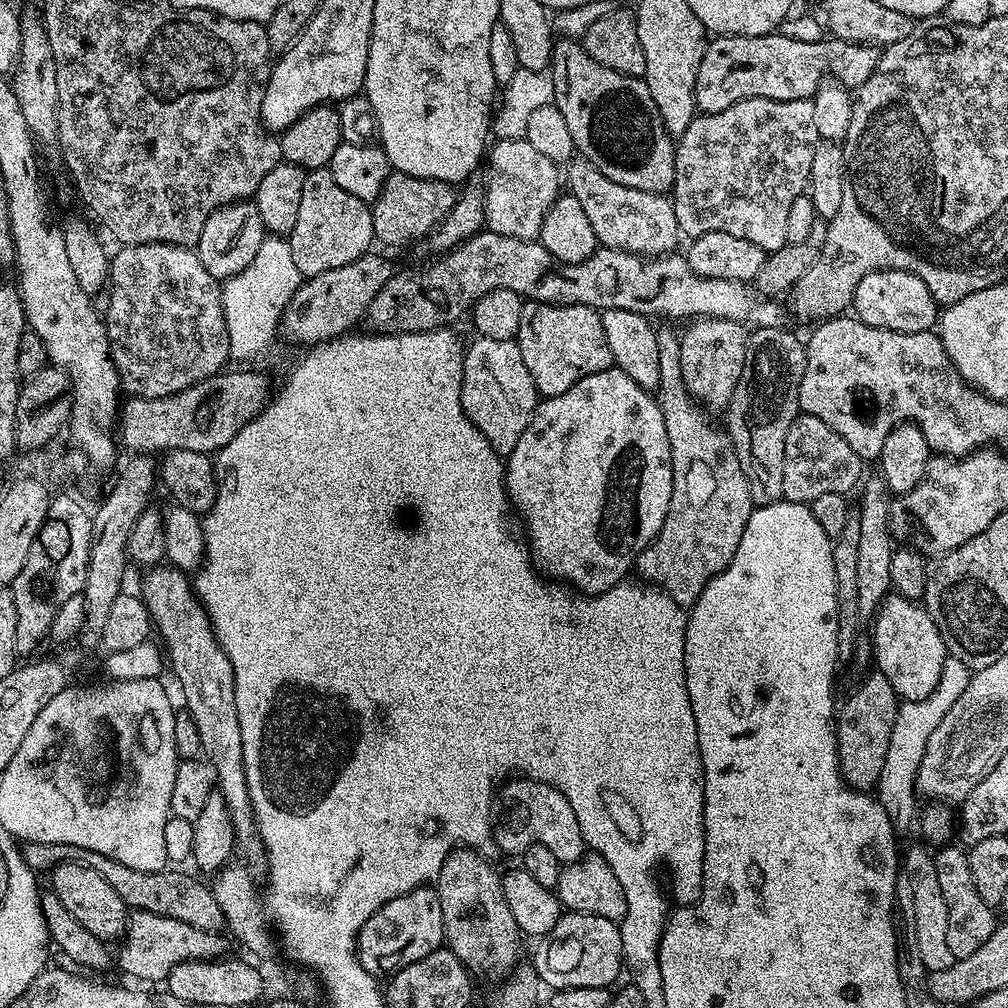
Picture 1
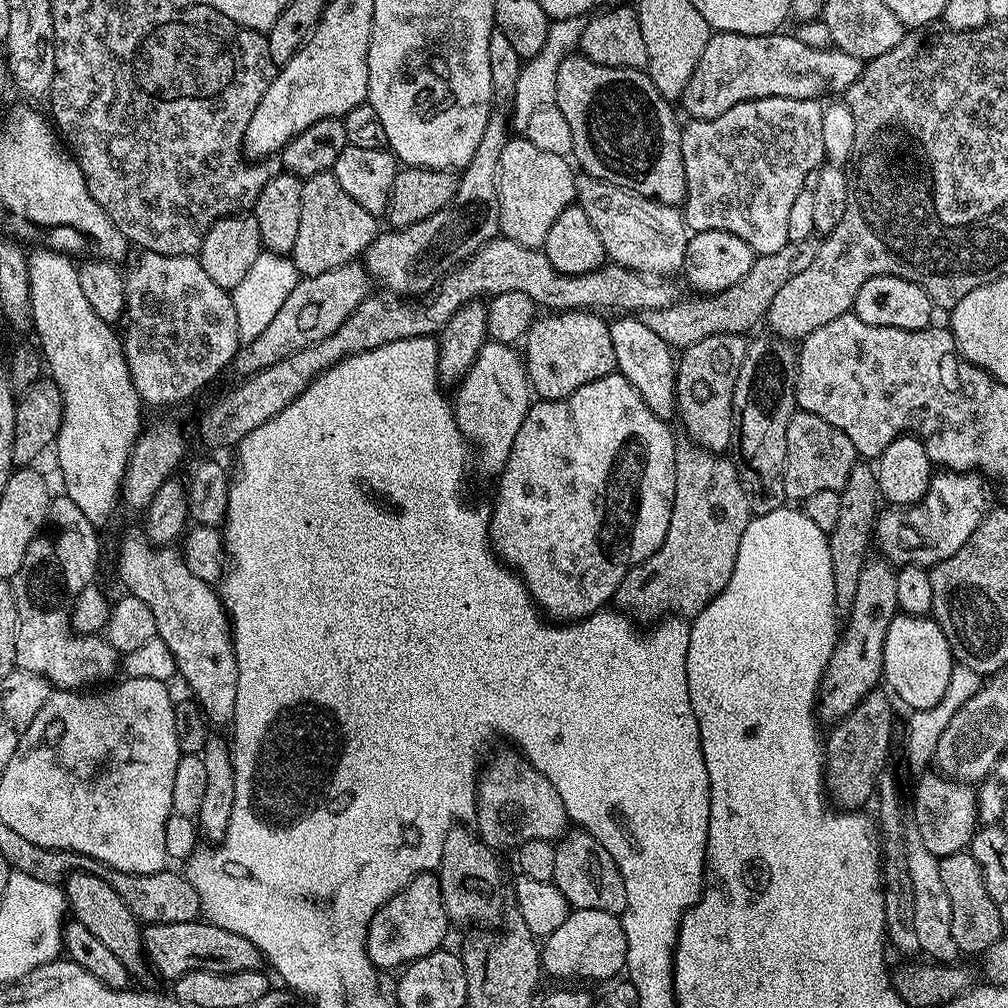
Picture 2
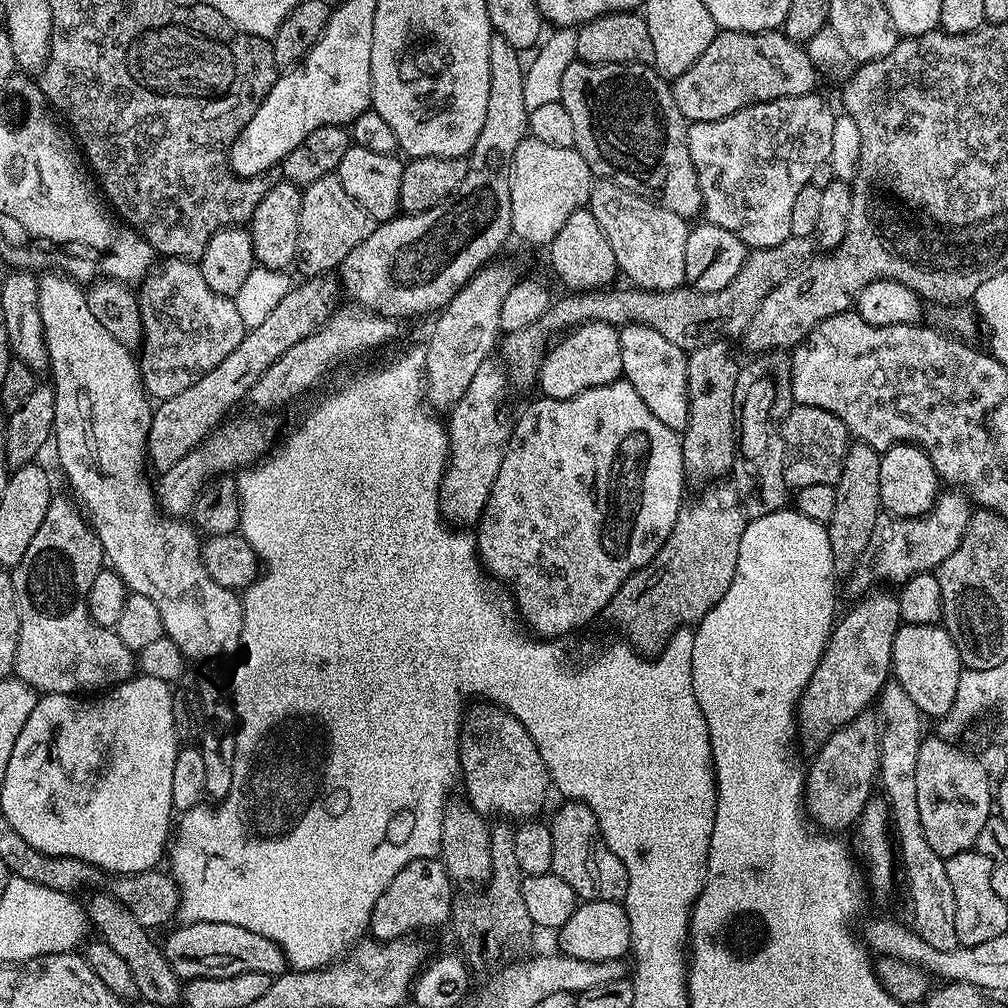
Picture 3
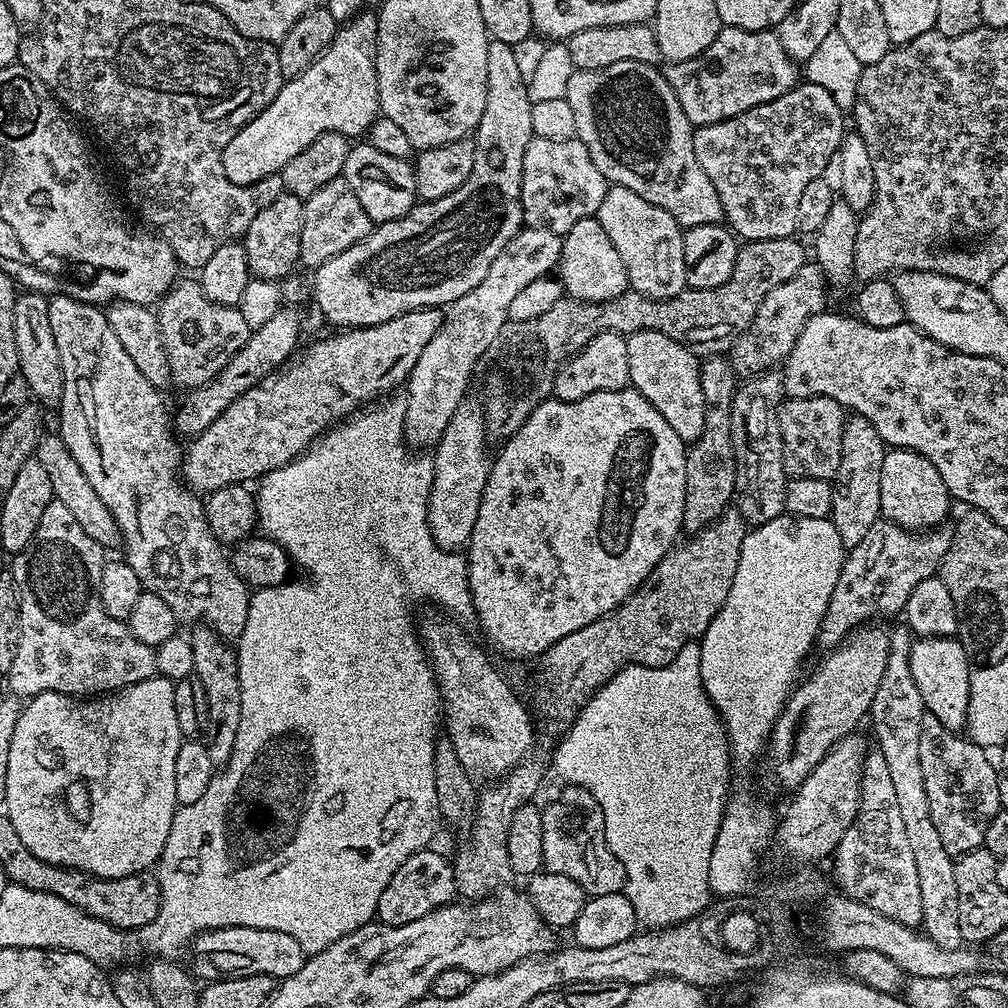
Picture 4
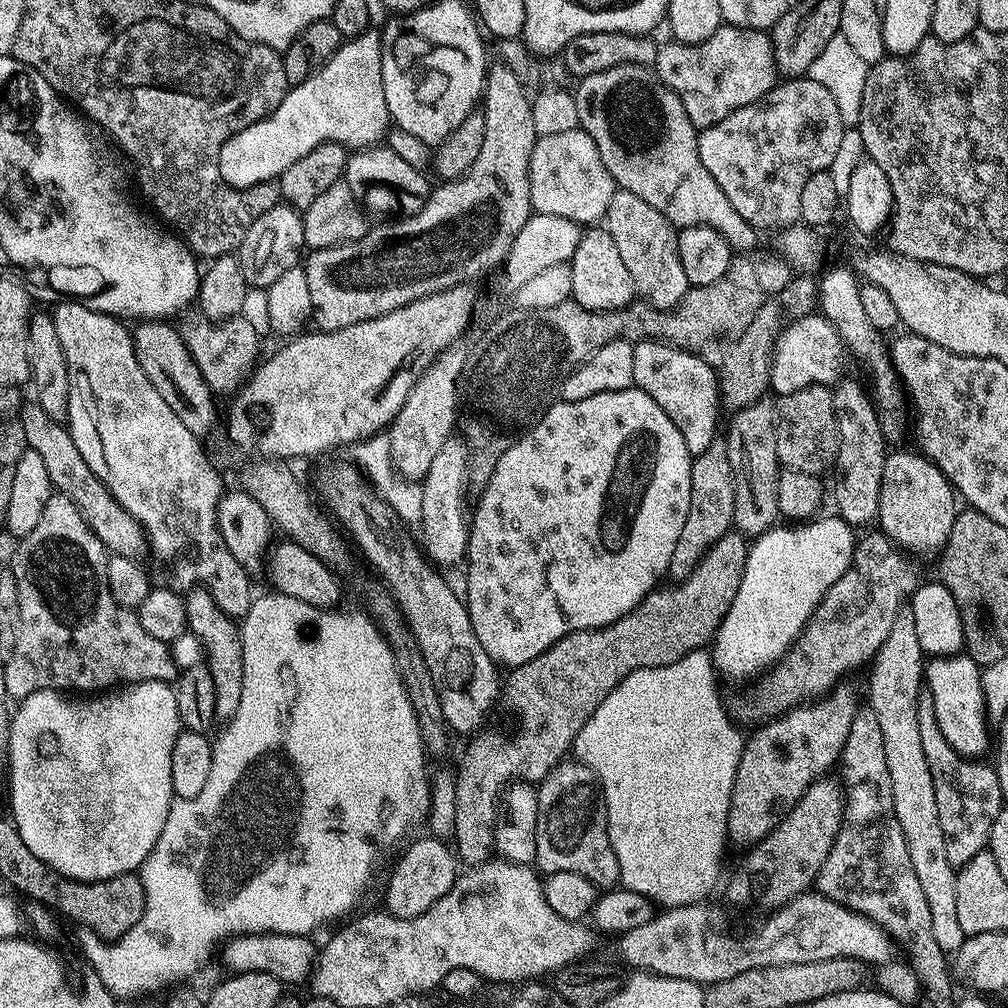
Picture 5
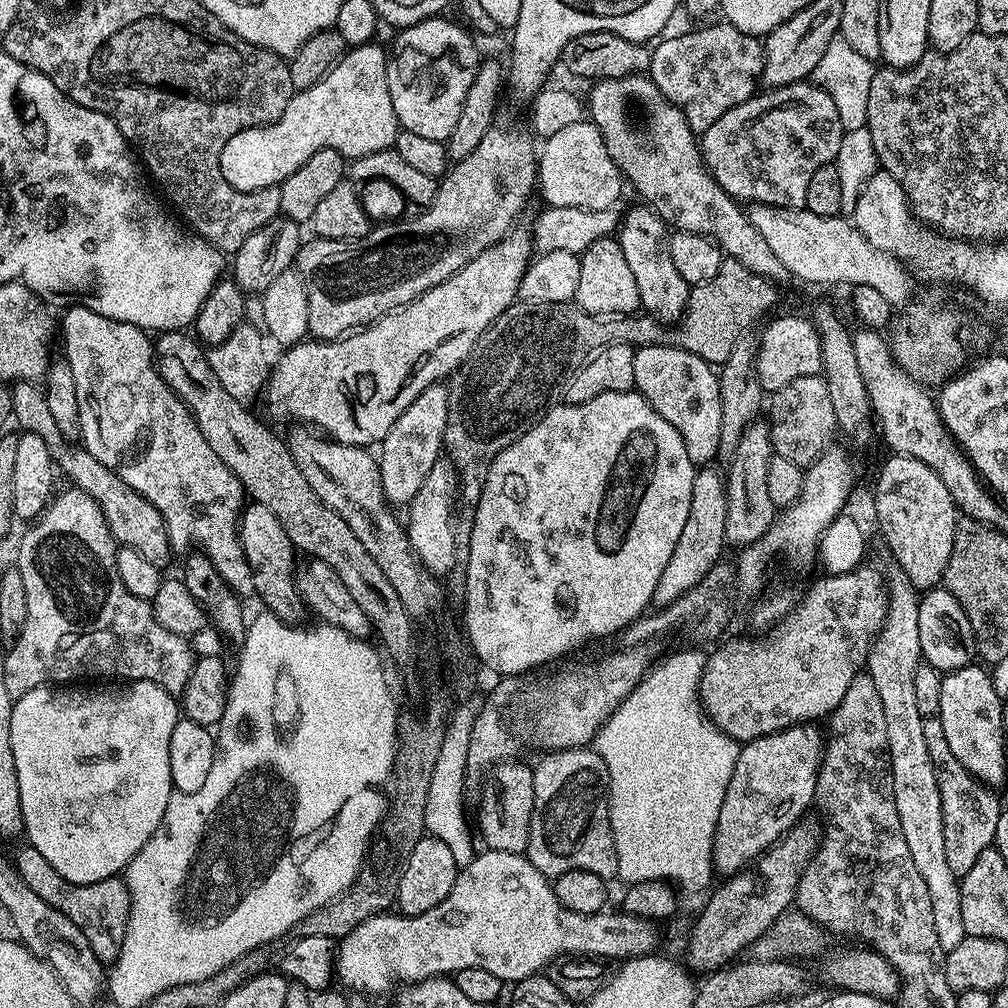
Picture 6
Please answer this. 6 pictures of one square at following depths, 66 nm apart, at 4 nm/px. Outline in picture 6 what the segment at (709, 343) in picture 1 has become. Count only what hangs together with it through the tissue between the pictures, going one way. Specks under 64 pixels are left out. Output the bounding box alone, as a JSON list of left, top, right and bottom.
[652,466,728,609]

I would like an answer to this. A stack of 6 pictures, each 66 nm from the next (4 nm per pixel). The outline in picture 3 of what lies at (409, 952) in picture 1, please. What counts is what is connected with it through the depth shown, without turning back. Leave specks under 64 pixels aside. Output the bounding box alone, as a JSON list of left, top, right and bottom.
[371,856,454,942]

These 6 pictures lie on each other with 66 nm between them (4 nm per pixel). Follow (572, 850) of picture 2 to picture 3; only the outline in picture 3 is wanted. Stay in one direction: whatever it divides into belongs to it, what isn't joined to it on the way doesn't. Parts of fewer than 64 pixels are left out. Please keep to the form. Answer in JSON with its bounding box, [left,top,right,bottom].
[550,800,628,901]

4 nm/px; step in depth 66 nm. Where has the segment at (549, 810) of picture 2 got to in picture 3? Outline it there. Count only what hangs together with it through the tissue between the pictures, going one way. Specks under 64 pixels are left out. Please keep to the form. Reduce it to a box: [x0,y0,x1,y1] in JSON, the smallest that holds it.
[460,702,550,822]

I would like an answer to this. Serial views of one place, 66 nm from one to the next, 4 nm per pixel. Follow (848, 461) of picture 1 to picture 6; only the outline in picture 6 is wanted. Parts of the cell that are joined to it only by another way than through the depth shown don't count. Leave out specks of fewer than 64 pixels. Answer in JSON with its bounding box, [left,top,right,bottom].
[768,375,836,468]

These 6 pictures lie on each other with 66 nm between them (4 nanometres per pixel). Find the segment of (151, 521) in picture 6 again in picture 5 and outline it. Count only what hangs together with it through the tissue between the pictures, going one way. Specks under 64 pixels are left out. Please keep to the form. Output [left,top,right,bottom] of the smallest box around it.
[18,402,149,559]

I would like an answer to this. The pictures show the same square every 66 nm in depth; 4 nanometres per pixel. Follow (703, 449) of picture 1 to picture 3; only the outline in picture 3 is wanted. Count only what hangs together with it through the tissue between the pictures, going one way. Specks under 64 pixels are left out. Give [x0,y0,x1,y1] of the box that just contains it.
[606,482,746,654]

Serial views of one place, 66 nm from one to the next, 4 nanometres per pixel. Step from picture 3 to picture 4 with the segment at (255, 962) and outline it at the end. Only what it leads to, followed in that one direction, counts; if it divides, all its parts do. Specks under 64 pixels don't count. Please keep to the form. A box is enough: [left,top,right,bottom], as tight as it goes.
[186,926,306,982]

